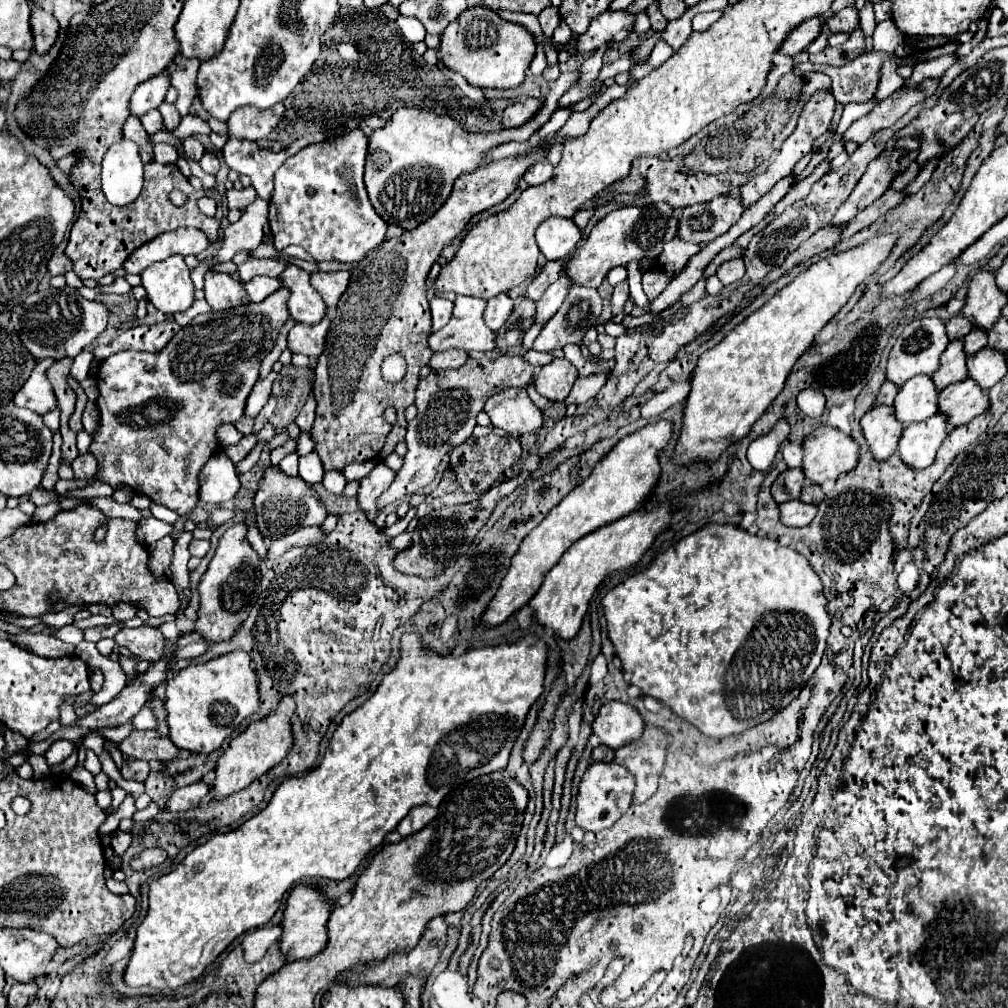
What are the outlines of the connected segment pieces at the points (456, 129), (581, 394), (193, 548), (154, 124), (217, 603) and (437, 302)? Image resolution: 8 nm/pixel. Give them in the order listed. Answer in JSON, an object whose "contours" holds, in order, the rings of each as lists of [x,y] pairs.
{"contours":[[[[578,70],[560,74],[558,80],[550,82],[550,92],[544,98],[540,112],[518,128],[504,128],[500,132],[474,134],[466,132],[450,116],[436,116],[418,108],[400,108],[392,114],[388,124],[380,130],[372,130],[368,136],[368,156],[364,184],[376,212],[388,222],[398,224],[404,230],[412,230],[426,222],[450,196],[454,180],[464,172],[474,172],[482,162],[484,154],[504,142],[526,142],[532,140],[534,132],[552,116],[560,96],[578,80]]],[[[596,374],[586,376],[586,378],[578,378],[564,404],[566,404],[566,406],[570,406],[570,404],[576,404],[576,406],[578,406],[578,404],[588,402],[590,398],[594,398],[594,396],[598,394],[598,390],[602,388],[602,384],[604,384],[606,380],[608,380],[608,376],[596,376]]],[[[192,538],[190,546],[188,546],[190,554],[192,556],[200,556],[200,558],[208,552],[208,548],[210,548],[210,540],[196,540],[196,538]]],[[[158,110],[146,112],[146,114],[140,118],[140,122],[142,122],[142,126],[144,126],[144,130],[146,130],[148,134],[156,134],[158,130],[164,128],[164,124],[162,124],[162,114],[160,114]]],[[[236,524],[226,530],[220,538],[216,554],[208,564],[206,574],[198,582],[200,608],[196,620],[196,632],[208,642],[226,642],[232,638],[236,628],[248,618],[252,606],[260,596],[260,558],[246,540],[246,524]]],[[[434,296],[430,300],[430,310],[432,310],[432,330],[440,330],[452,316],[452,302],[448,298]]]]}

